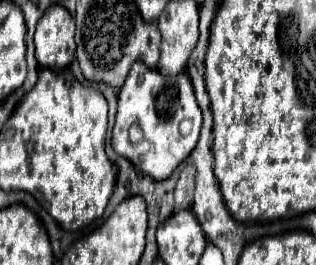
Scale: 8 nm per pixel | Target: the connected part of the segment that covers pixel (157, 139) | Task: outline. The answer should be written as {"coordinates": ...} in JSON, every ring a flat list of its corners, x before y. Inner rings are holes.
{"coordinates":[[136,62,124,82,124,86,120,88,118,94,118,114,116,114,116,124,112,130,112,148,124,156,126,160,130,160,134,164,134,168,138,168,142,174,150,176,152,180,164,180,168,178,174,168,196,148,198,144,198,136,200,136,200,128,202,128,202,112,198,108,196,96,194,96,194,88,190,84,190,78,186,74,178,74,178,76,162,76,158,70,150,70,146,68,142,62],[188,120,188,128,180,130,180,124],[130,126,138,126,142,130,142,142,134,144,128,136]]}

